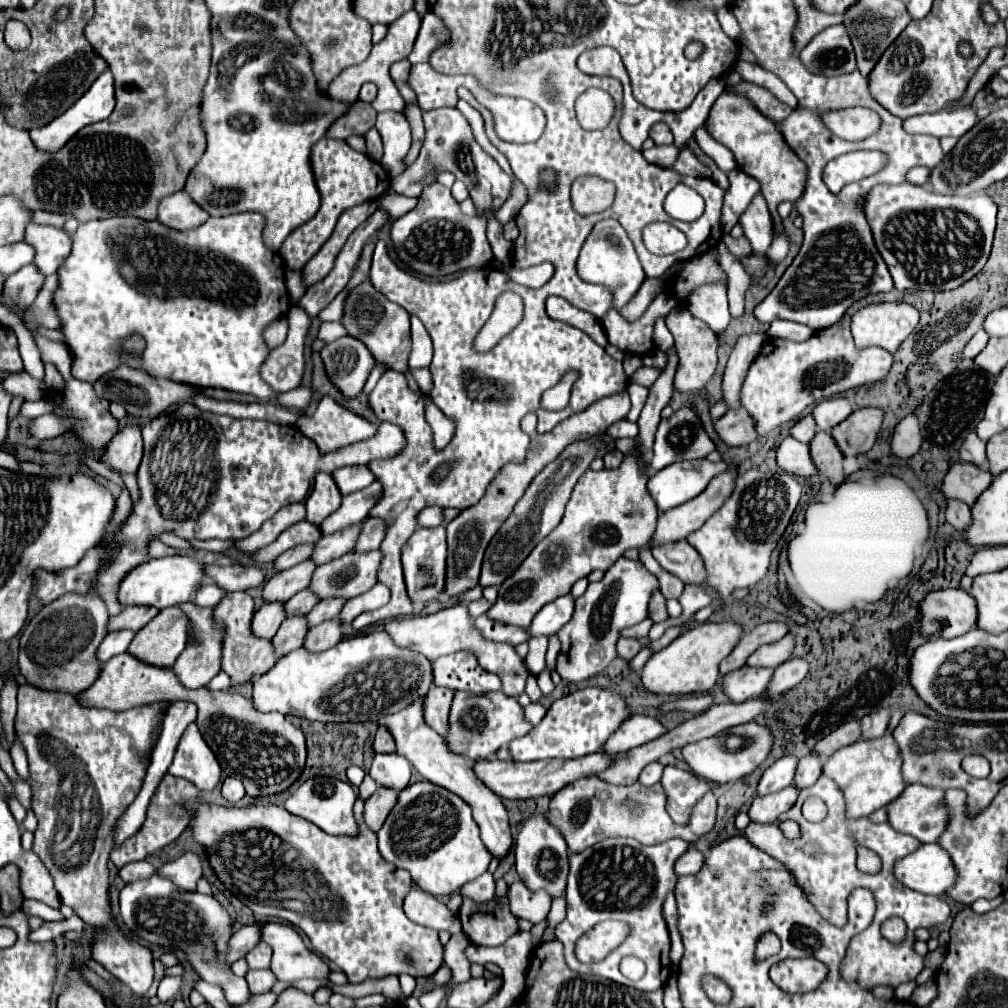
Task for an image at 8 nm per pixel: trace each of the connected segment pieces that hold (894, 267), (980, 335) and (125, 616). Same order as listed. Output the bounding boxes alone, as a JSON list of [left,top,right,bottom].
[[863,182,997,290],[963,330,989,358],[107,606,157,632]]

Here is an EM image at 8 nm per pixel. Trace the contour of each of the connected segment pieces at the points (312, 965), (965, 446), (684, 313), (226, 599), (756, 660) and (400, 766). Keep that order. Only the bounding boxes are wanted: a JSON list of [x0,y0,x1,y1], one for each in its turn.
[[263,922,329,980],[959,430,985,466],[665,306,717,392],[213,592,277,690],[747,634,793,668],[369,754,411,792]]

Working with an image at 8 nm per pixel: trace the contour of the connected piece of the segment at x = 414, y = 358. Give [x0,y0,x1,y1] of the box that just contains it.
[404,316,433,390]

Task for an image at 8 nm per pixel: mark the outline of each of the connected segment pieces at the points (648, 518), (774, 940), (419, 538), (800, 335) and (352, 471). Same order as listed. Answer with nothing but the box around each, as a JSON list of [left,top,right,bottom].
[[487,450,657,628],[755,932,781,960],[401,526,447,604],[767,320,813,340],[331,466,375,494]]

